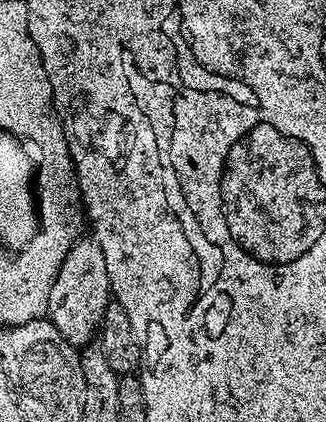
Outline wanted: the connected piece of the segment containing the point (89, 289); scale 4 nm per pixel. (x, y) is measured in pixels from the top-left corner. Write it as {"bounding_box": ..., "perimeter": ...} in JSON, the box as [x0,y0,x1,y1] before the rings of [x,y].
{"bounding_box":[46,237,112,348],"perimeter":[[[80,237],[73,248],[69,248],[53,280],[53,288],[49,288],[46,317],[55,325],[57,332],[61,332],[65,341],[71,346],[82,348],[96,337],[97,327],[102,323],[105,308],[112,298],[111,281],[105,256],[101,256],[101,248],[94,238]]]}

